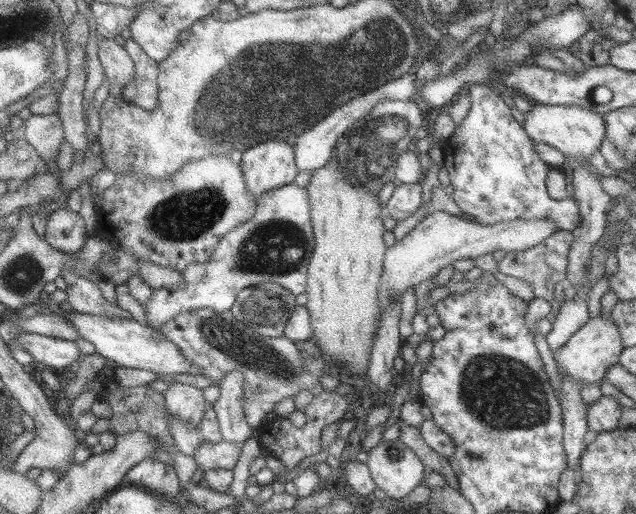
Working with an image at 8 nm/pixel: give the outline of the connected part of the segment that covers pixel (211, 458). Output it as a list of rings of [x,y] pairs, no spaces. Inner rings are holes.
[[[226,441],[217,443],[199,443],[196,450],[192,452],[192,459],[196,461],[198,469],[202,471],[210,469],[231,470],[241,453],[242,444],[230,444]]]

